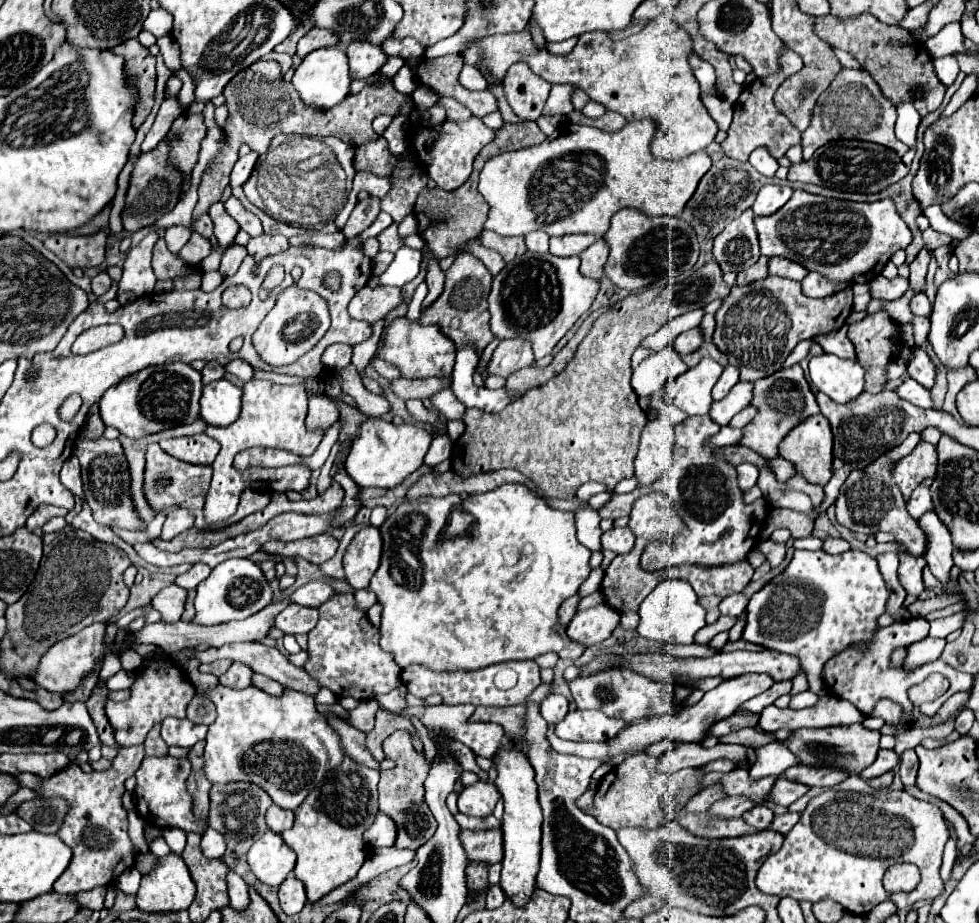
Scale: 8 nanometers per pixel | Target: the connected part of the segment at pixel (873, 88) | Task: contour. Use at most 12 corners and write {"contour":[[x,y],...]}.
{"contour":[[843,68],[801,134],[803,160],[829,140],[903,156],[895,108],[865,70]]}

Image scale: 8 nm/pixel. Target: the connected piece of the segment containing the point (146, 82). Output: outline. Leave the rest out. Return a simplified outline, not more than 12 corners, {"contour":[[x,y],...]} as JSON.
{"contour":[[137,38],[113,48],[131,64],[129,80],[141,102],[137,130],[153,108],[155,58]]}

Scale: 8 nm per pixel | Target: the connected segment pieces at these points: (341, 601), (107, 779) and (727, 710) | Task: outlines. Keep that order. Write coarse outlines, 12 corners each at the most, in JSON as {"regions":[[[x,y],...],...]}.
{"regions":[[[353,594],[319,606],[305,672],[335,696],[401,686]],[[145,758],[77,764],[43,780],[41,796],[71,810],[57,836],[73,848],[55,892],[109,886],[135,862],[123,782]],[[767,674],[723,680],[693,708],[653,716],[607,742],[547,740],[557,752],[607,762],[663,738],[701,742],[717,720],[773,686]]]}

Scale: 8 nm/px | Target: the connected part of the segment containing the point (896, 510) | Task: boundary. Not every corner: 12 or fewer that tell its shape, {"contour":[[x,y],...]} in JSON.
{"contour":[[911,434],[867,468],[853,470],[835,500],[853,532],[895,534],[913,556],[927,536],[907,514],[893,464],[919,444]]}

